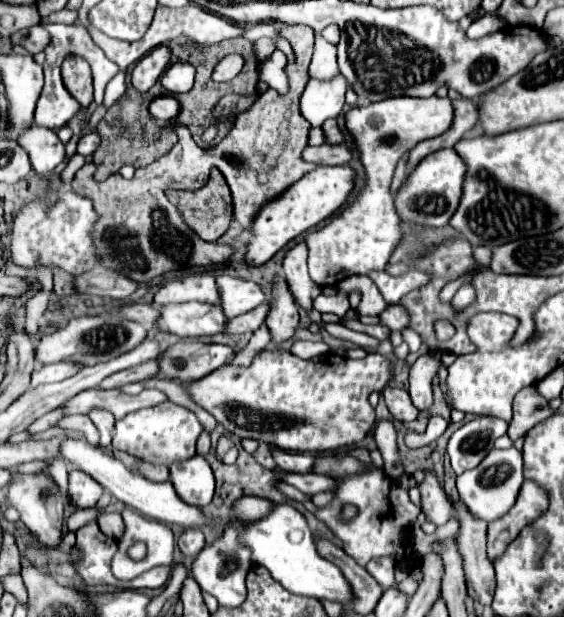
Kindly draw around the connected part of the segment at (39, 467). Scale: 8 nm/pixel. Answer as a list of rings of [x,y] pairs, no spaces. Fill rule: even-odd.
[[[32,461],[32,463],[22,463],[20,467],[16,467],[16,471],[18,473],[22,473],[22,475],[26,475],[26,473],[44,473],[48,469],[48,463],[44,463],[44,461]]]

